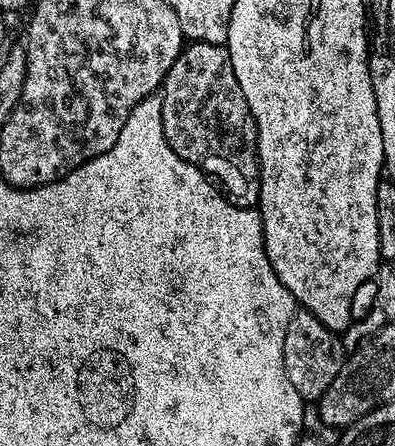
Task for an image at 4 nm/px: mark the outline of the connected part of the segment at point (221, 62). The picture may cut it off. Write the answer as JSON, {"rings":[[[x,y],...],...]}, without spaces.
{"rings":[[[188,43],[177,62],[169,66],[169,74],[161,85],[161,95],[161,122],[171,149],[182,160],[197,165],[232,197],[240,196],[235,198],[251,206],[258,205],[259,158],[255,119],[251,117],[226,47]]]}

